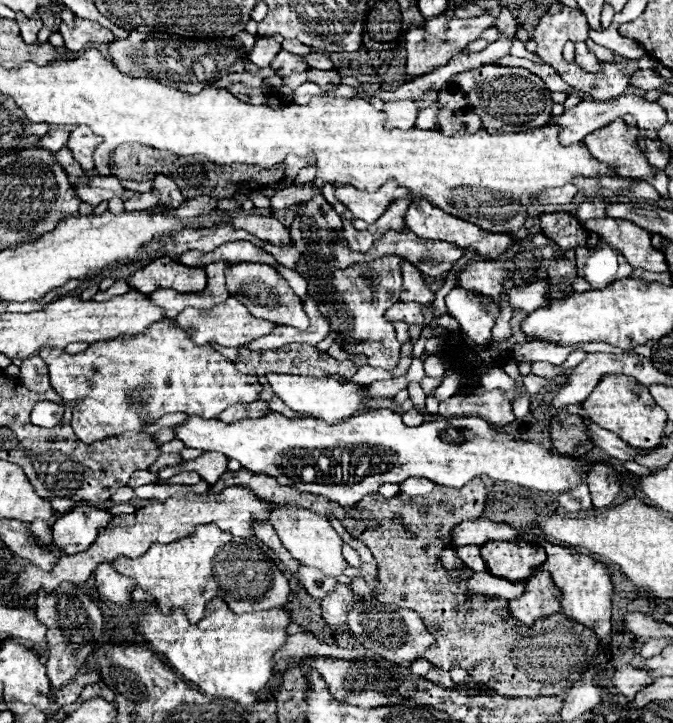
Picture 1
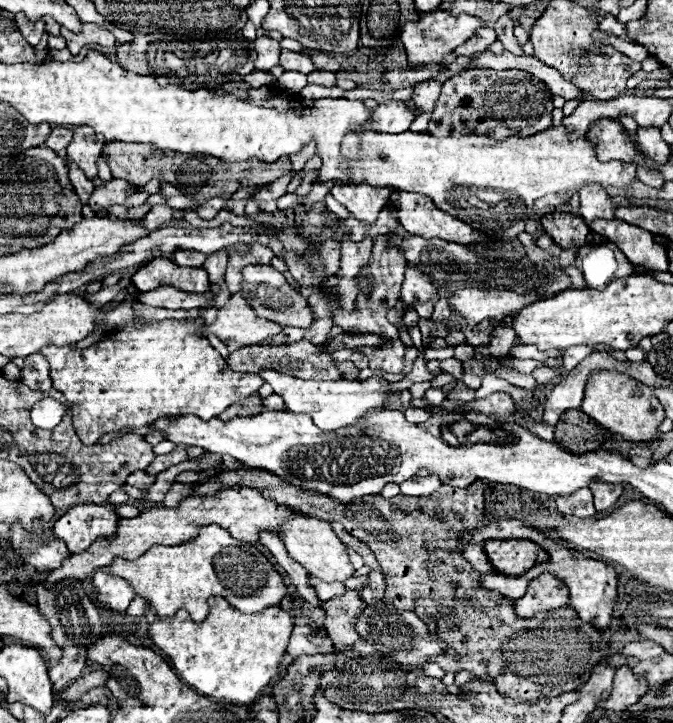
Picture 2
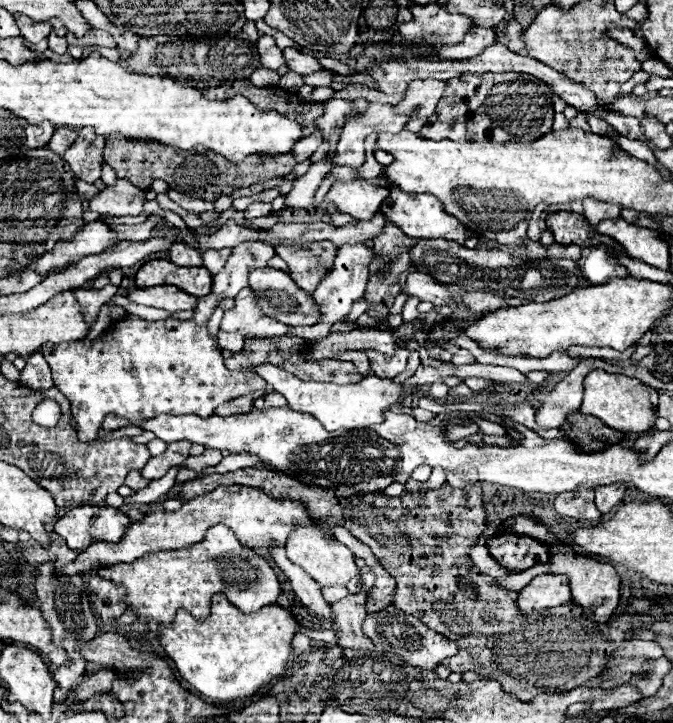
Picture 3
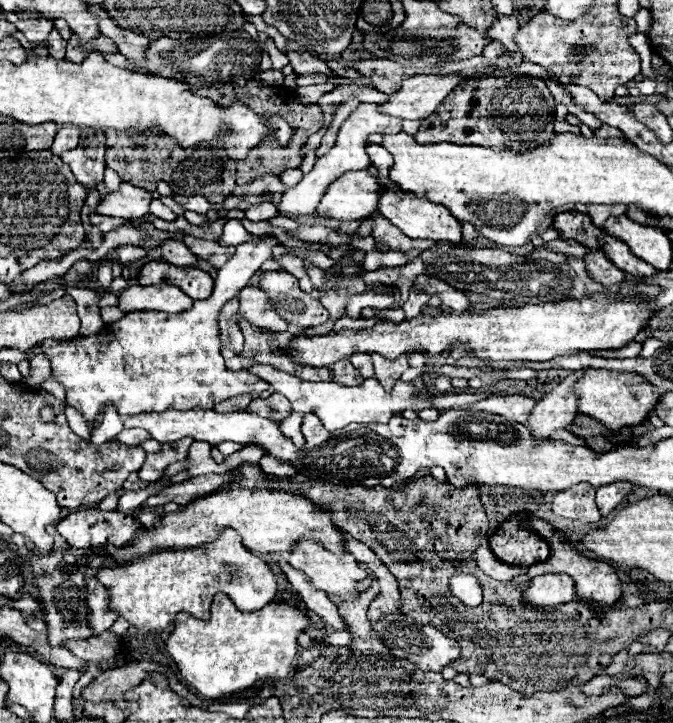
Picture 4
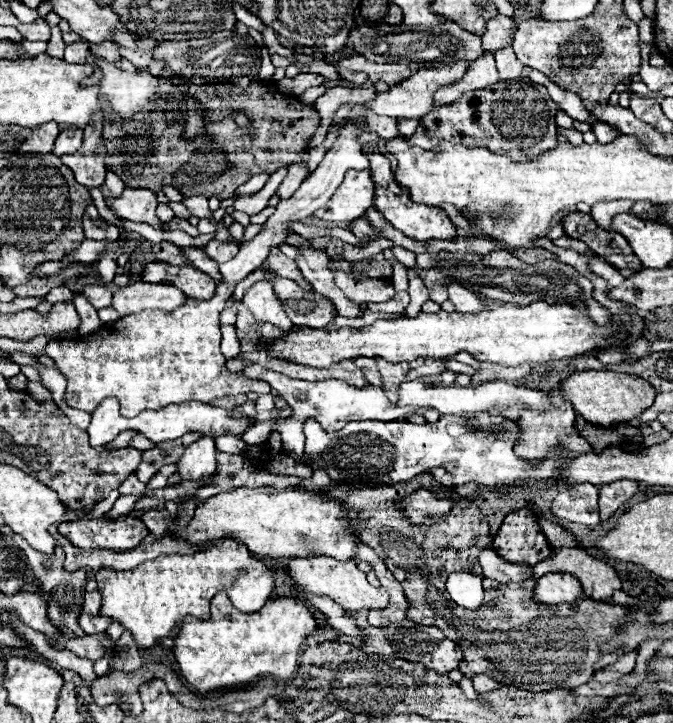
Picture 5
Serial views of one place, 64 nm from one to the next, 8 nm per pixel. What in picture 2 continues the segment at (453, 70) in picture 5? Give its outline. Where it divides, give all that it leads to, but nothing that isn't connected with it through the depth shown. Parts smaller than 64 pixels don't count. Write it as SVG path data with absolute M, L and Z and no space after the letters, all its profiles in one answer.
M436 80L420 82L420 84L414 86L414 94L412 94L412 98L410 98L406 104L408 104L416 114L432 112L432 110L436 108L440 90L442 90L442 84L436 82Z

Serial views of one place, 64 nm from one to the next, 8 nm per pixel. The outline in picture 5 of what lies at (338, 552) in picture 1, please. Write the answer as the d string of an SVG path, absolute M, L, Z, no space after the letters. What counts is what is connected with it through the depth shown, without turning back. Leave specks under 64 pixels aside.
M316 556L316 558L292 558L290 560L290 576L306 588L314 596L328 596L334 602L338 602L344 610L376 610L376 608L386 608L390 598L388 590L384 588L374 588L368 584L366 574L356 568L356 562L338 562L334 558L326 556Z

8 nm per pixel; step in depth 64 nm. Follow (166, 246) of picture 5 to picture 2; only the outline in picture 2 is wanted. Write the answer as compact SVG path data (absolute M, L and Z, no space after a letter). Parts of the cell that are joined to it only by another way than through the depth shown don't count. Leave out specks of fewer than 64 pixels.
M178 248L178 250L174 252L172 260L174 260L178 266L202 268L202 264L204 264L204 260L206 260L206 254L196 252L196 250L184 250L184 248Z

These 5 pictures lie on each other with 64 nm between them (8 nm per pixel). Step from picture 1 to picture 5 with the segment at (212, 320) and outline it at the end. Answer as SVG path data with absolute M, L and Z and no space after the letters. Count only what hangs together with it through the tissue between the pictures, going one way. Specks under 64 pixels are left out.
M264 276L260 282L256 282L252 288L248 288L244 292L242 302L250 308L250 312L254 314L256 320L272 322L280 330L290 330L292 328L292 320L284 314L282 302L274 292L270 276Z

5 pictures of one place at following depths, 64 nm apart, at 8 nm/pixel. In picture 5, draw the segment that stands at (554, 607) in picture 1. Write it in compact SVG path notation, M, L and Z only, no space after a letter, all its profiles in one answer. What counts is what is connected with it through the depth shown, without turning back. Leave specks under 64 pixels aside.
M544 574L536 580L534 600L542 604L576 602L582 598L582 586L572 574Z

